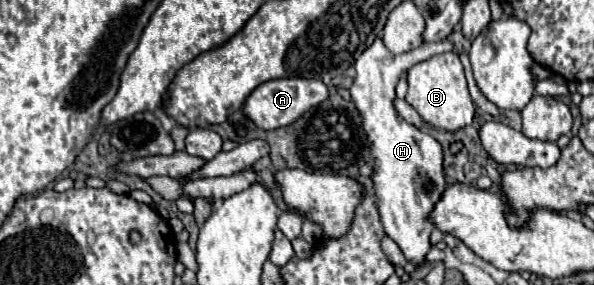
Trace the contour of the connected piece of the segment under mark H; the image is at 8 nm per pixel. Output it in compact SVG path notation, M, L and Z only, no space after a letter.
M377 38L357 58L357 62L355 62L357 76L355 76L355 82L353 82L351 90L349 90L351 92L351 100L353 100L355 108L359 110L363 130L367 132L367 146L369 146L369 152L371 152L371 158L373 158L373 176L371 176L371 180L373 180L373 186L375 186L377 210L379 210L379 218L381 218L385 236L389 236L393 242L397 242L397 246L403 250L405 258L413 260L417 266L425 262L425 254L431 248L429 234L431 234L431 230L435 226L431 224L429 216L431 216L435 204L439 202L439 196L443 196L443 192L447 188L447 180L445 180L445 174L443 174L443 148L441 148L441 144L431 134L421 132L419 128L415 128L413 124L405 122L399 116L399 112L395 108L395 86L397 86L399 78L411 66L415 66L417 62L423 62L423 60L435 56L435 54L449 52L449 50L453 50L451 40L441 40L437 44L423 44L415 52L405 52L401 56L395 56L395 54L387 52L383 40Z

